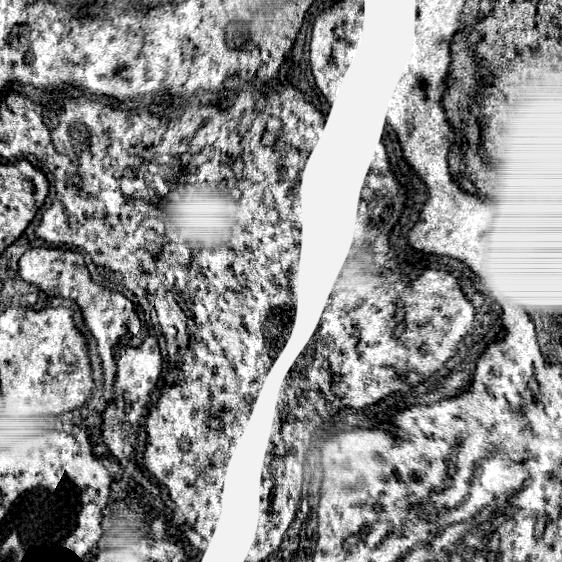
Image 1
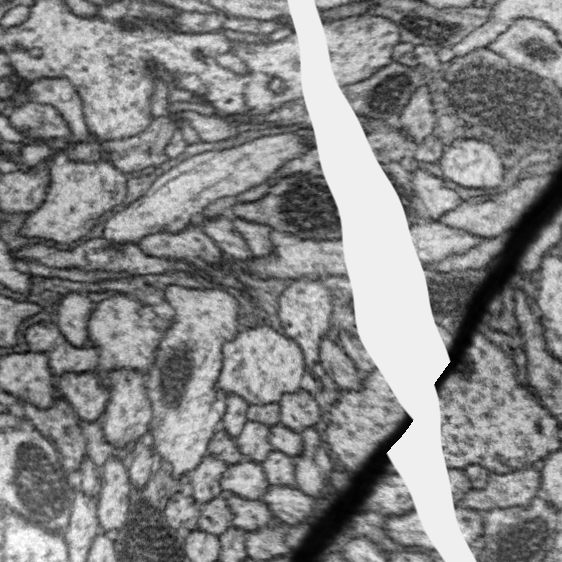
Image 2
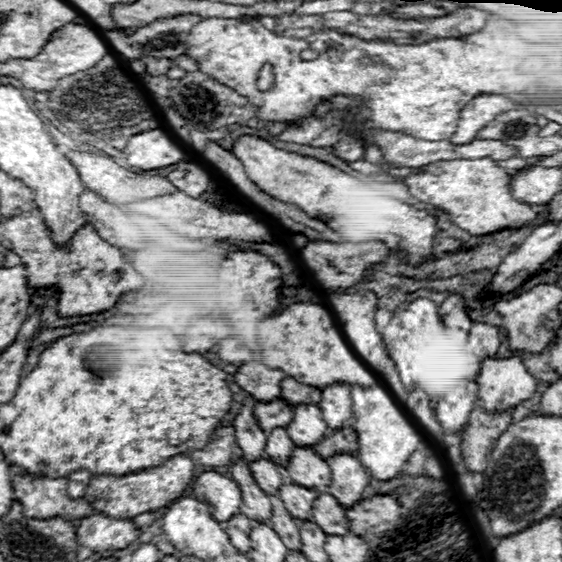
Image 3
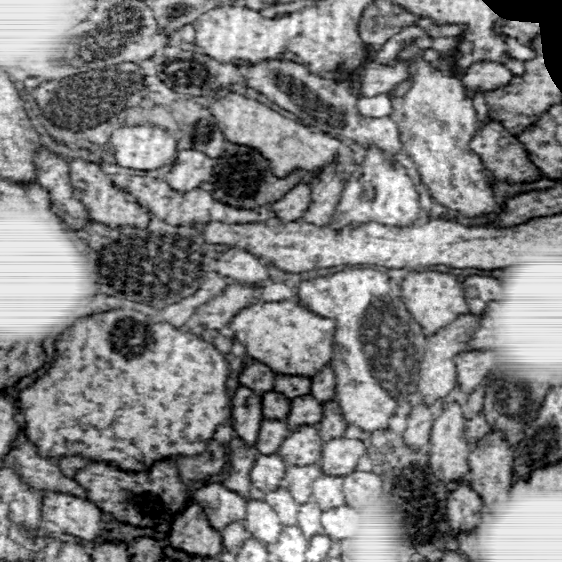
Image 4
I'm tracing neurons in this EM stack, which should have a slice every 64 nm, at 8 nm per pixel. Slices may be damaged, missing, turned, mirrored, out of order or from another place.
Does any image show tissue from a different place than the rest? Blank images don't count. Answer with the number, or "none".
1

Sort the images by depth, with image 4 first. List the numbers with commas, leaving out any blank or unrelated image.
4, 2, 3

